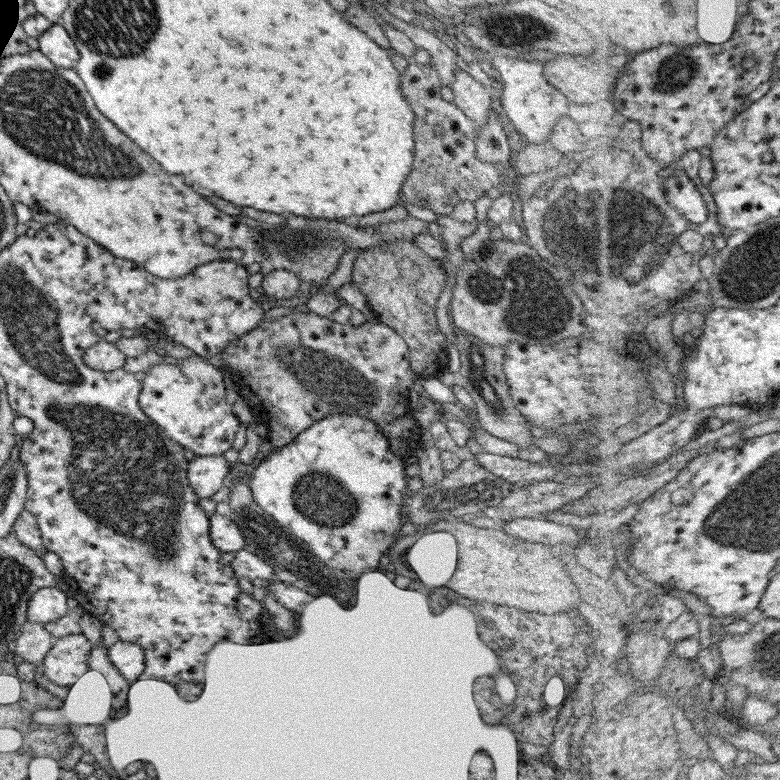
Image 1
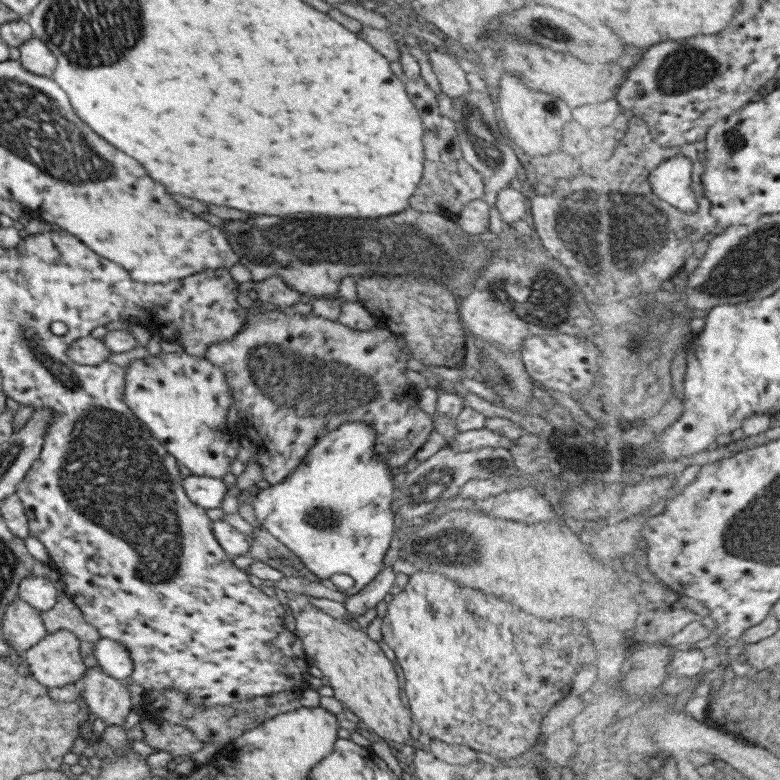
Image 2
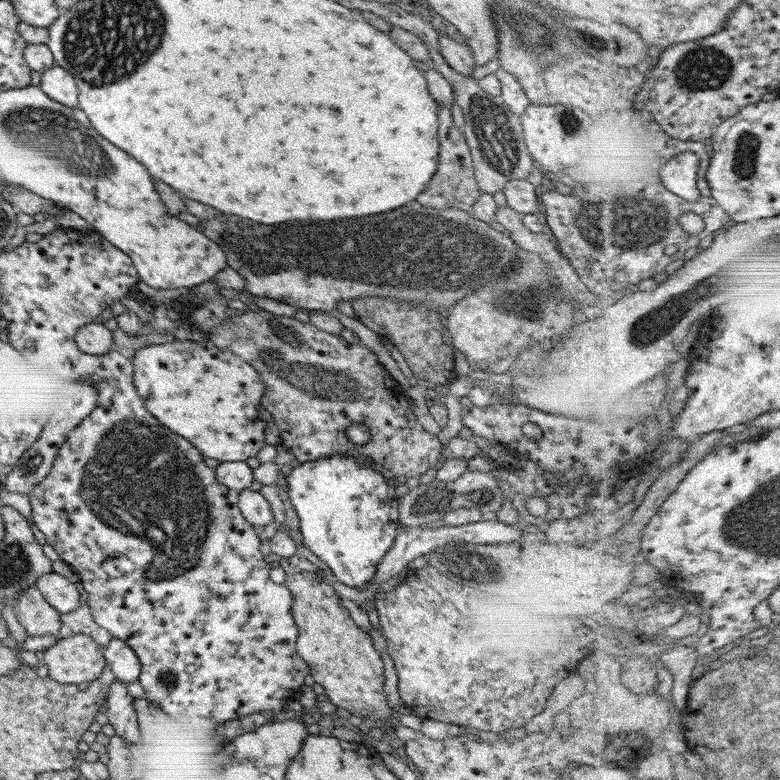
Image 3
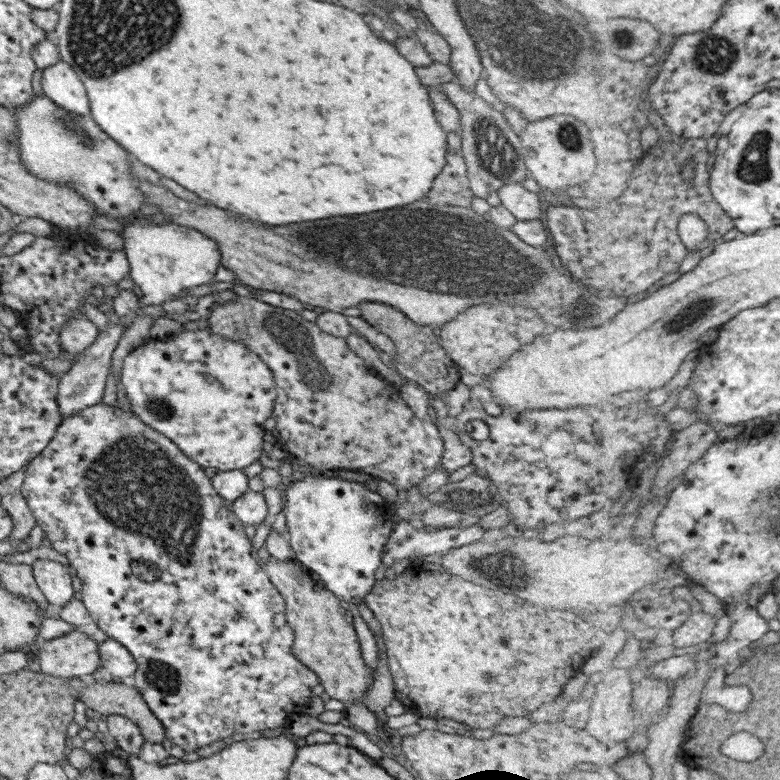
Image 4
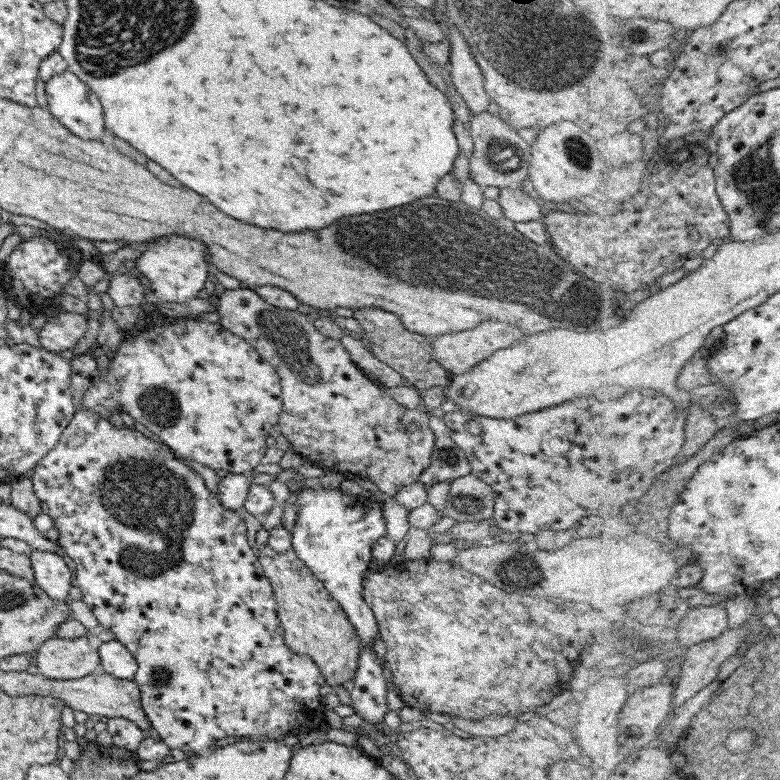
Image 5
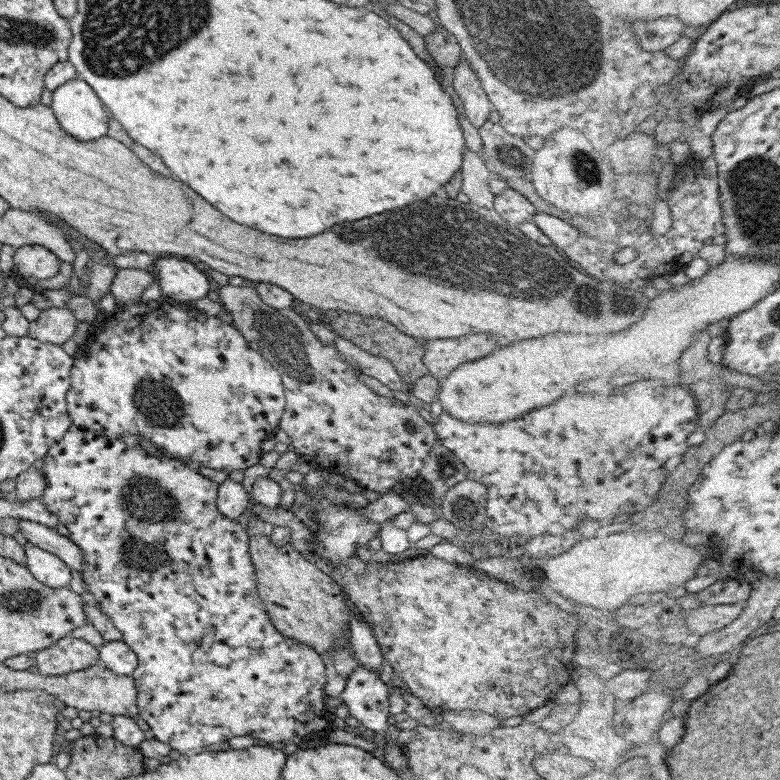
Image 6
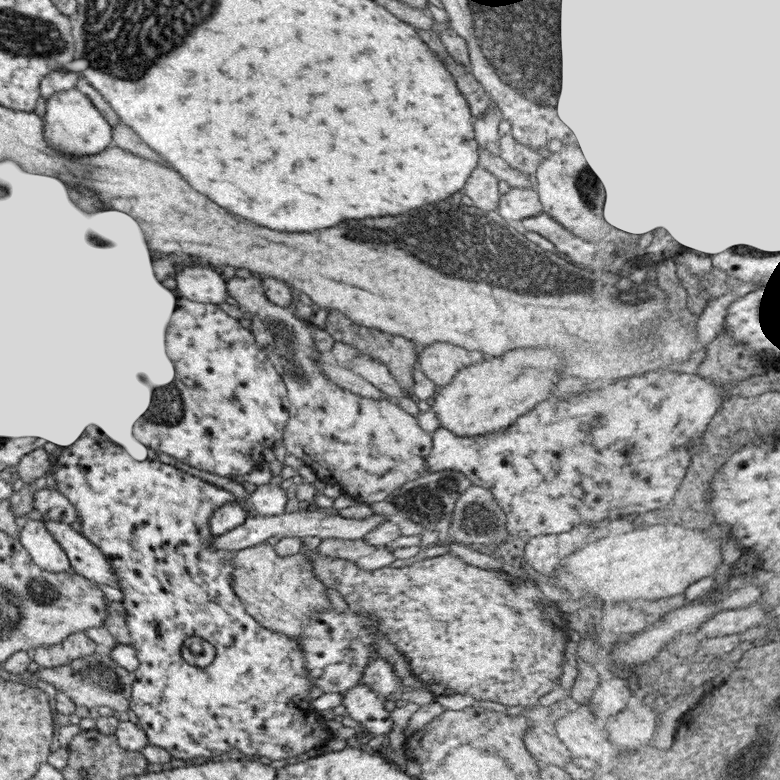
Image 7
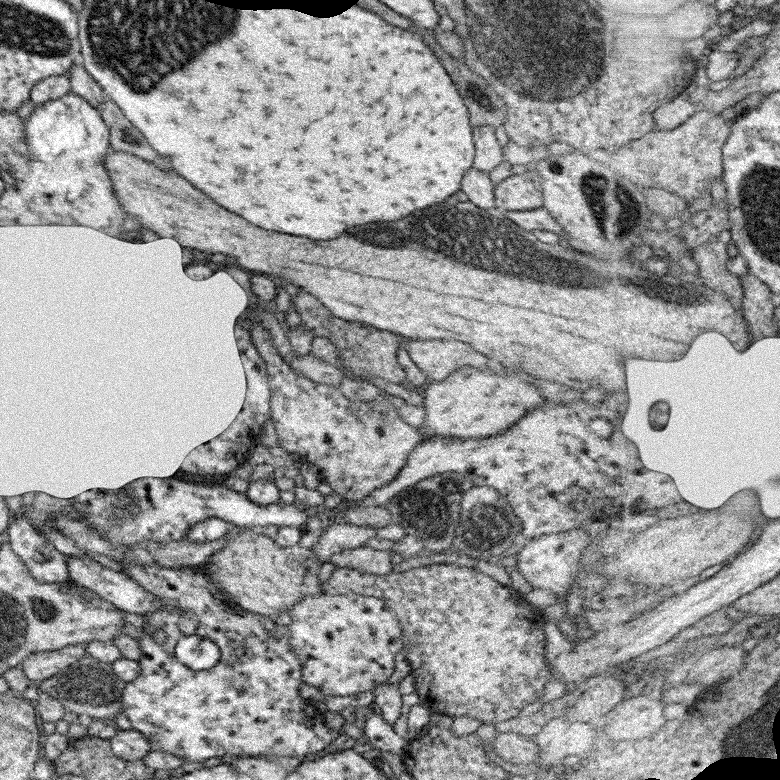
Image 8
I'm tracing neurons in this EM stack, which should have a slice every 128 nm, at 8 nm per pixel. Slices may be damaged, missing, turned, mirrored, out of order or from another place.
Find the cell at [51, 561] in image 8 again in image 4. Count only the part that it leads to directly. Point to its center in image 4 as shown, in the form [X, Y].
[53, 580]

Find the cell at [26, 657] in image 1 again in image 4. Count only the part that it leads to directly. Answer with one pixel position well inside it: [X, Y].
[17, 579]

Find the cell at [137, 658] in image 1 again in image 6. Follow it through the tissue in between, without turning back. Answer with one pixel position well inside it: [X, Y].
[115, 655]

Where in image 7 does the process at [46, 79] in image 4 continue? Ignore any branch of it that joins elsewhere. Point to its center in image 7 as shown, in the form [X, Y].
[72, 126]

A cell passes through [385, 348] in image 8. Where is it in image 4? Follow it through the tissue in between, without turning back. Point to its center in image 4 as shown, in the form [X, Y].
[419, 356]

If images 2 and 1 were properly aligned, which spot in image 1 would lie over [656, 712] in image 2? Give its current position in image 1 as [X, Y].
[655, 706]

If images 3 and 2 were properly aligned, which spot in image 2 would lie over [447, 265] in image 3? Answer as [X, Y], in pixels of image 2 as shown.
[455, 268]

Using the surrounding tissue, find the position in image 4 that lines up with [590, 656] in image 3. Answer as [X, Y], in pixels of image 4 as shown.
[596, 659]

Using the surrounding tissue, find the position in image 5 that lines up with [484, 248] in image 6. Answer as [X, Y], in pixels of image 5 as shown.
[484, 248]

